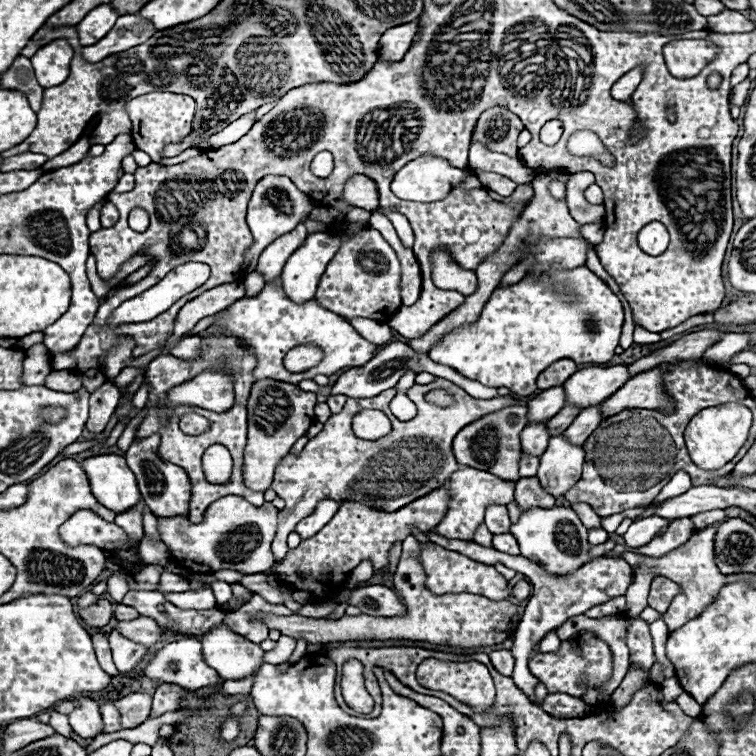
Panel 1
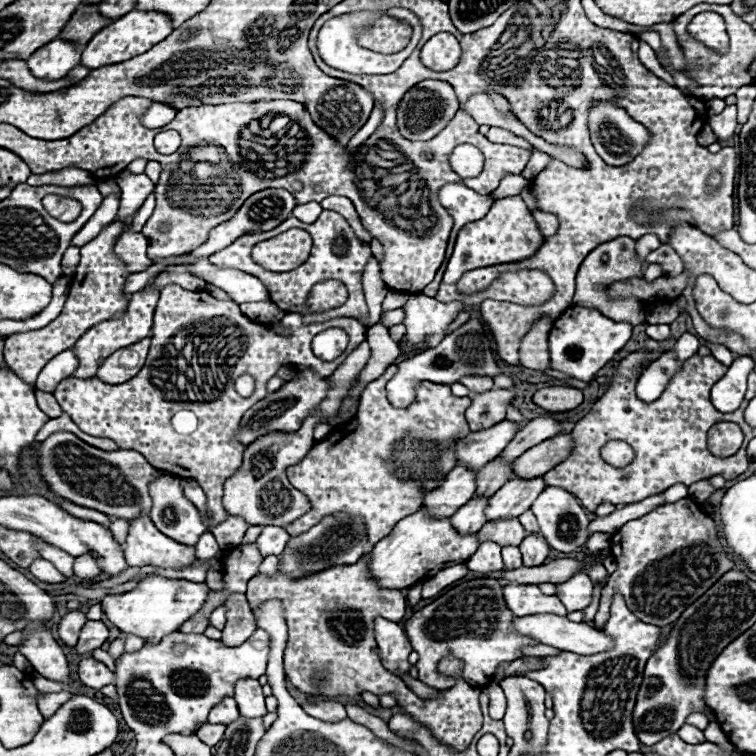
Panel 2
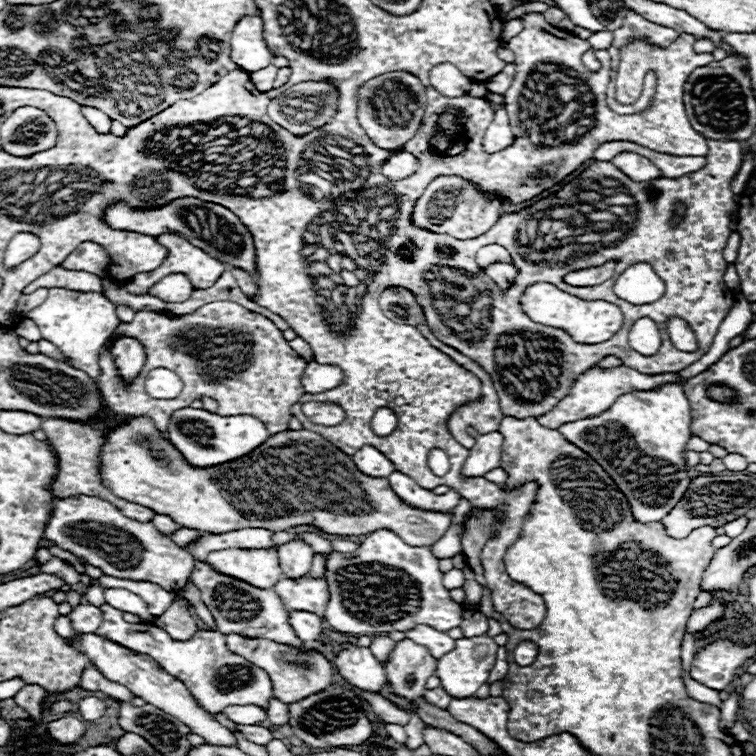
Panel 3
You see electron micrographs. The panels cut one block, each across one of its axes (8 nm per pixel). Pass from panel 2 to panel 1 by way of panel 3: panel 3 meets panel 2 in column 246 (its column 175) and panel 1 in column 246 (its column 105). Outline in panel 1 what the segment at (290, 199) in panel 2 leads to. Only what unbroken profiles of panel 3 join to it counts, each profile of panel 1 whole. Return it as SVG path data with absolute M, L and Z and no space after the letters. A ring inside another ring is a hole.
M266 176L262 178L258 184L256 184L256 190L250 198L250 204L248 204L248 226L254 234L254 244L246 250L244 254L244 262L242 262L242 272L250 274L256 270L256 264L258 264L258 258L260 254L264 252L264 248L268 244L272 244L278 236L286 234L286 232L292 232L314 208L314 202L310 196L306 196L304 192L300 192L286 176Z

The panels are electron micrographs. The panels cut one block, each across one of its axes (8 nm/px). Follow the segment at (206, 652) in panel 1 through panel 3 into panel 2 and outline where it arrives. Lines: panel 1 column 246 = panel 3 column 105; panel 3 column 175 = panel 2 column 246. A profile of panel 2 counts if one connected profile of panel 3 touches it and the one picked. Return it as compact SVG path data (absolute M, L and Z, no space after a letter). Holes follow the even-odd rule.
M240 678L236 682L236 688L234 688L234 698L238 702L240 714L246 716L246 718L254 718L254 716L264 716L266 714L264 694L262 694L262 686L260 686L258 680Z

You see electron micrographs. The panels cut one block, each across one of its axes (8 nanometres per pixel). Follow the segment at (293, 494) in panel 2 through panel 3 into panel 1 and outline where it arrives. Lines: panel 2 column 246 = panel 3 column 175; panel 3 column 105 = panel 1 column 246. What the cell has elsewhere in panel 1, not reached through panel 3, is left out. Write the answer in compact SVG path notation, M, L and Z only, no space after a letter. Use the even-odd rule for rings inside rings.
M270 378L252 384L248 396L248 444L244 450L244 480L248 488L254 488L254 492L266 492L270 488L276 466L314 422L314 406L316 394L300 390L296 384Z

